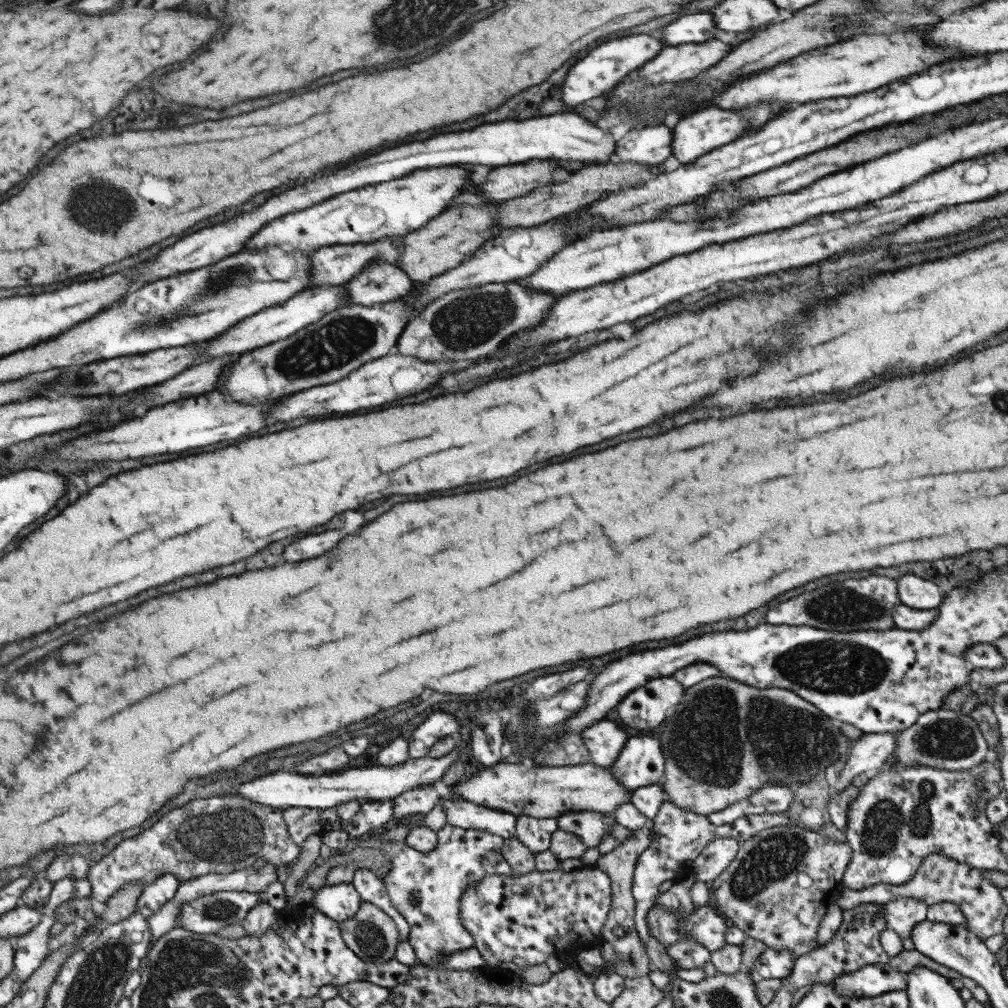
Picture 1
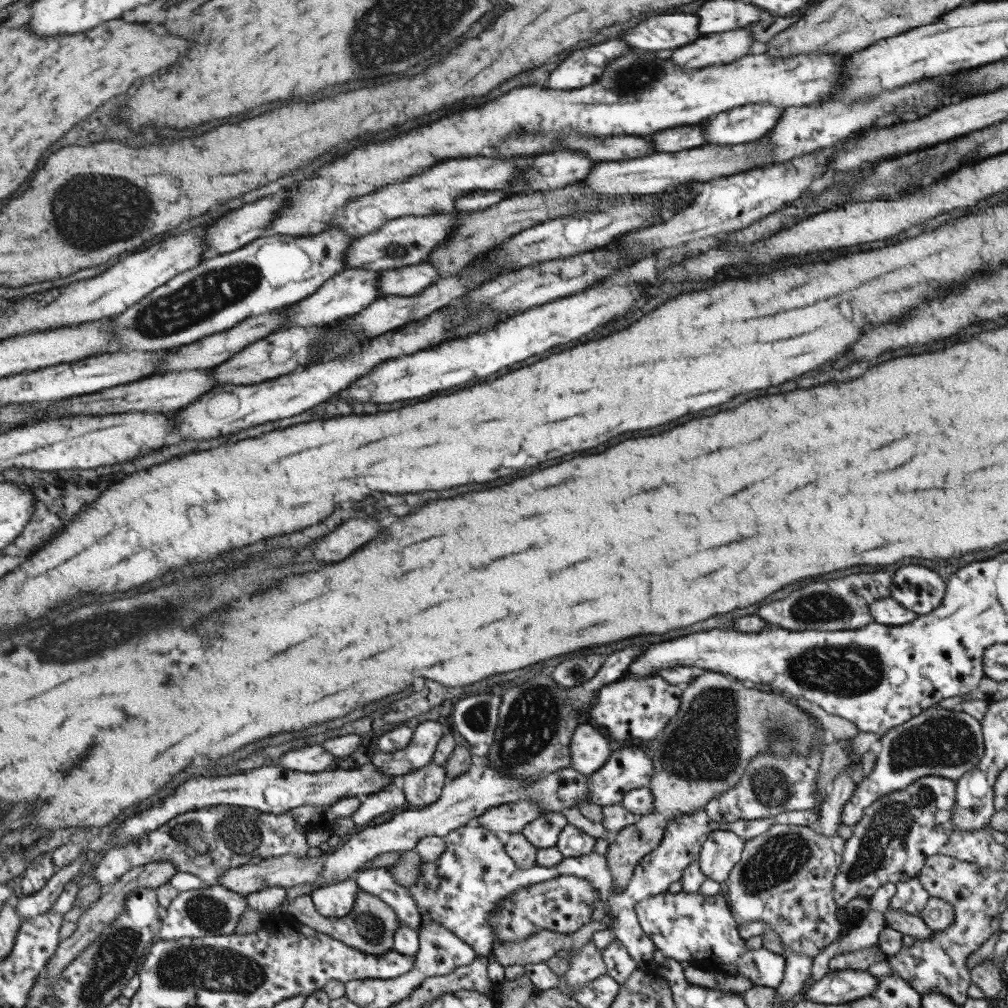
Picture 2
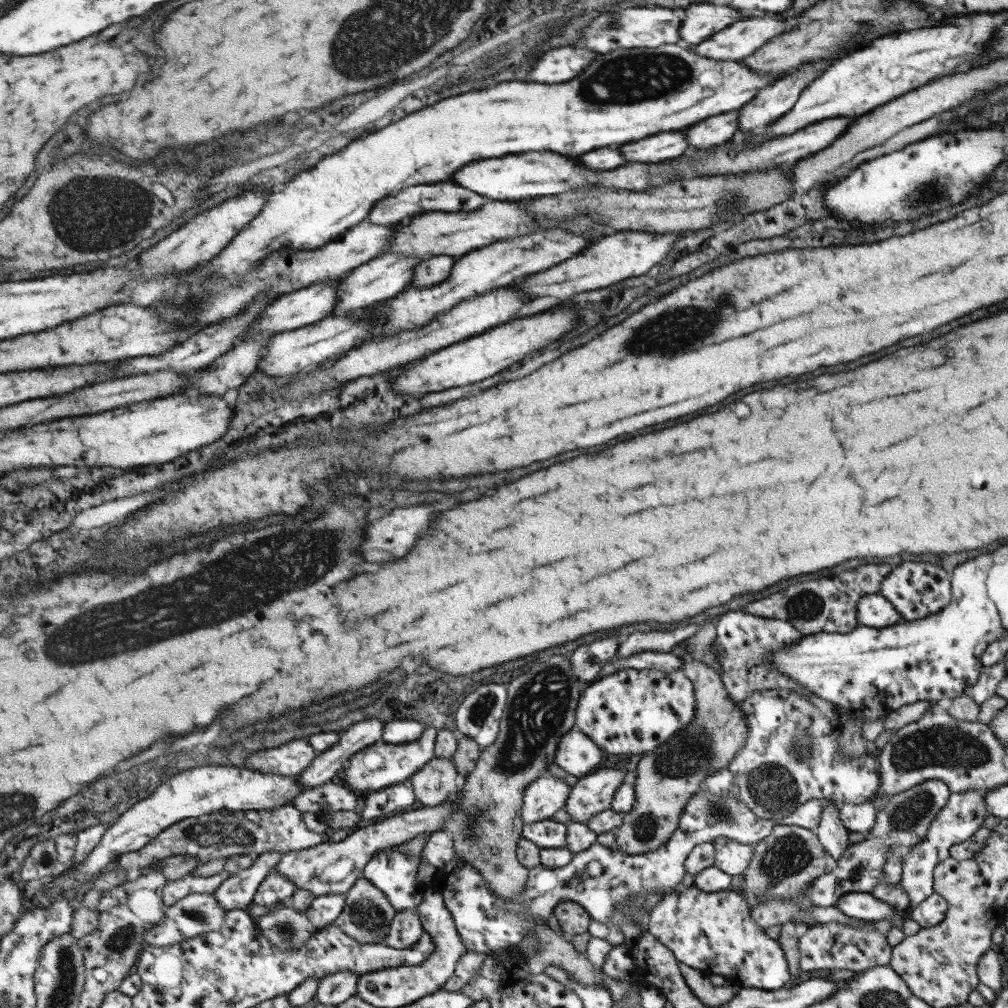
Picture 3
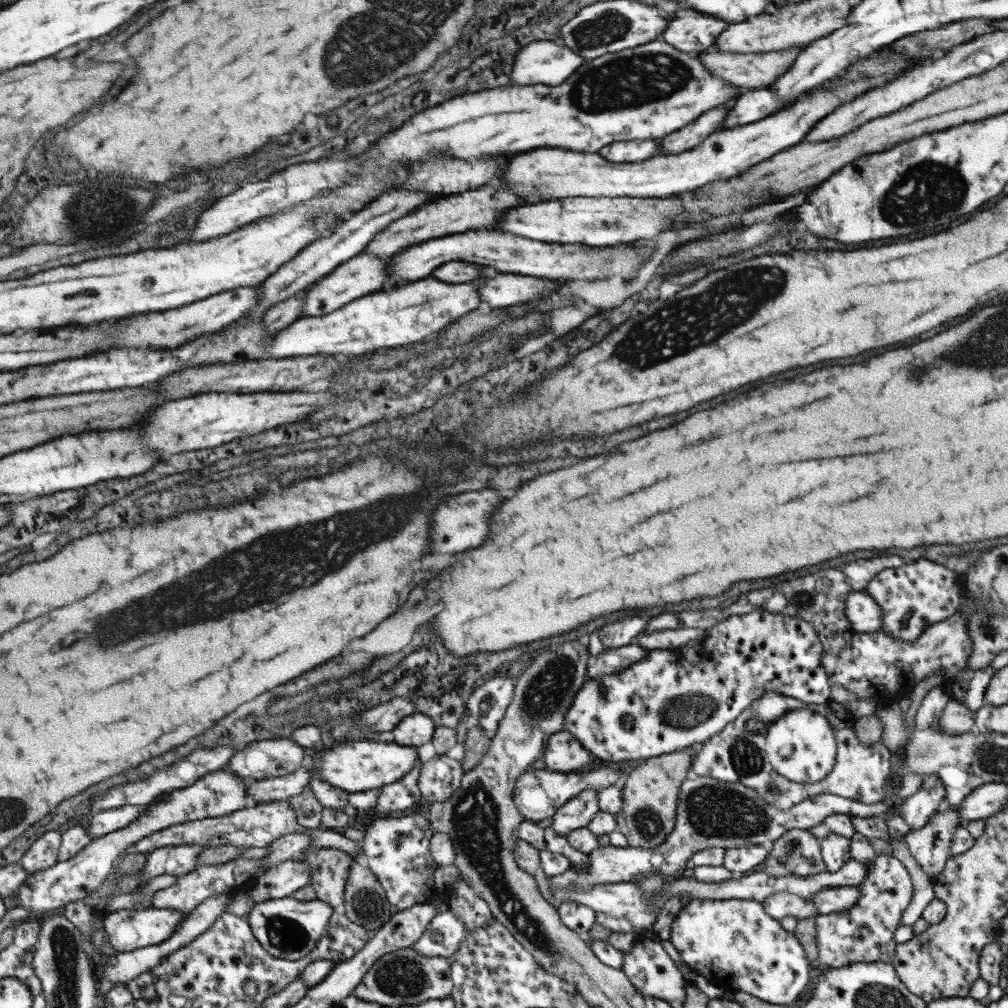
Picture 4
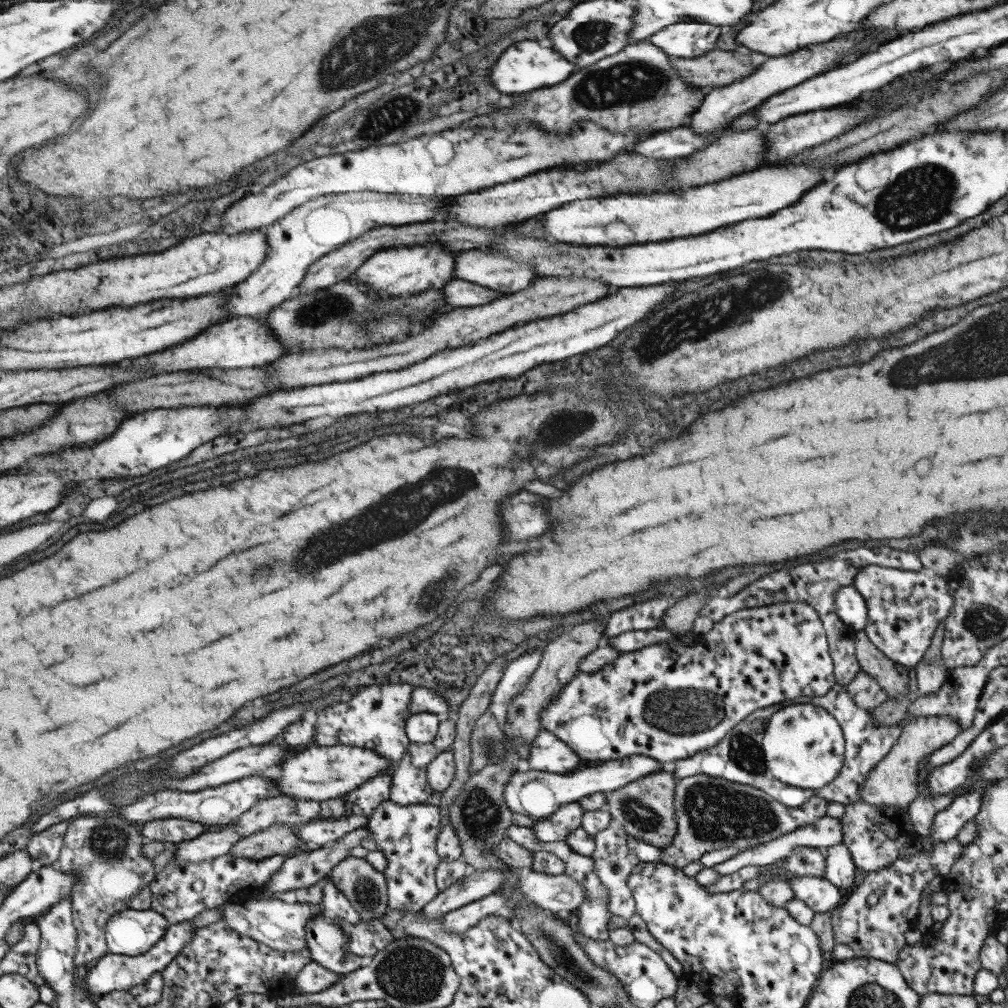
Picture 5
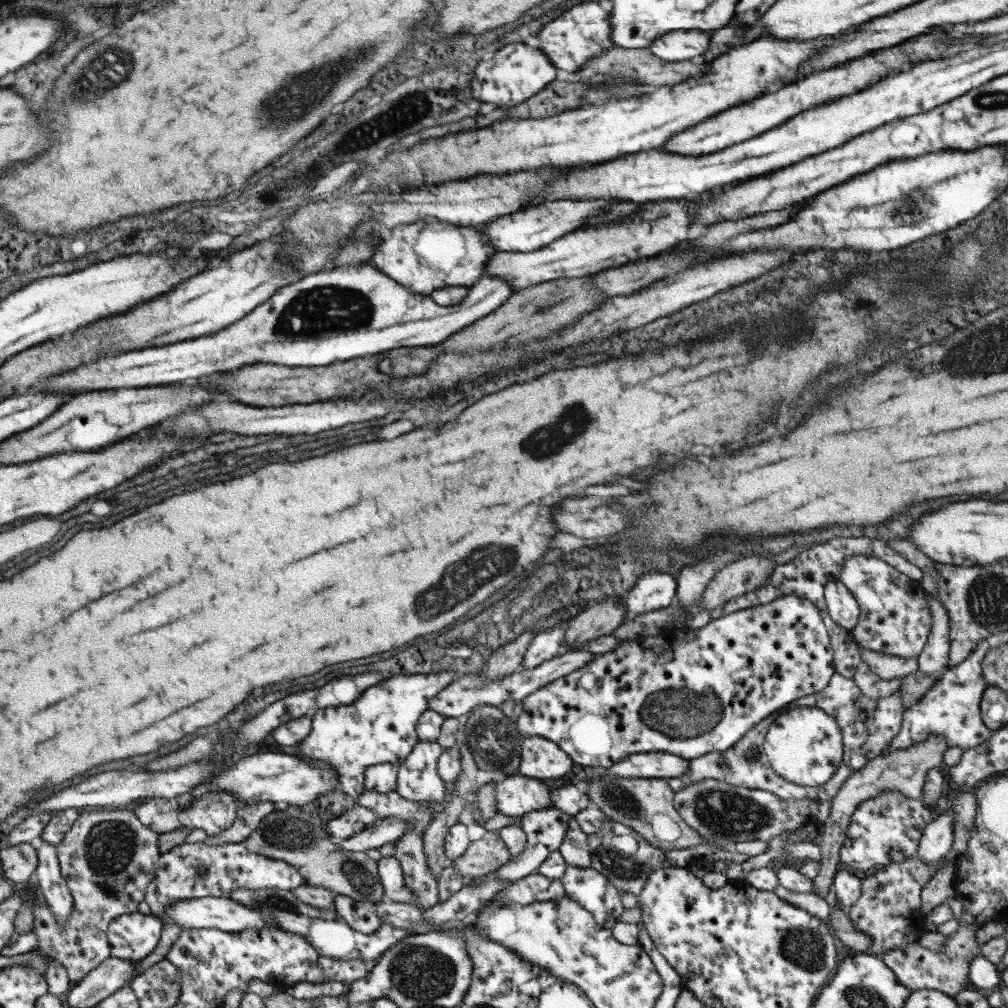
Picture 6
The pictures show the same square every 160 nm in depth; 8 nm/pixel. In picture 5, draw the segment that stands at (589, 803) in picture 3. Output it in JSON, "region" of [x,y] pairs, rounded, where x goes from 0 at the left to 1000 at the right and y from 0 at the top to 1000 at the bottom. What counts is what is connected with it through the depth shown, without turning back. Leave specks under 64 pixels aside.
{"region":[[[571,796],[558,798],[545,810],[531,813],[527,823],[535,835],[547,840],[553,834],[560,834],[567,823],[575,819],[578,807]]]}

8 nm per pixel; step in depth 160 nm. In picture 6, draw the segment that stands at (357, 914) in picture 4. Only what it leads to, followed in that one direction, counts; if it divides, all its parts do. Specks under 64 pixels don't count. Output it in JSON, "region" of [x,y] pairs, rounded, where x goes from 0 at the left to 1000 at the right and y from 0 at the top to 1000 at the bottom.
{"region":[[[289,798],[273,801],[257,814],[255,821],[240,833],[244,842],[271,853],[281,854],[293,861],[302,871],[303,877],[288,884],[297,895],[311,901],[329,901],[331,890],[328,885],[360,894],[366,899],[379,893],[381,887],[374,867],[374,855],[366,852],[361,845],[338,843],[335,837],[327,833],[321,820],[322,815],[314,810],[313,802],[303,807],[297,801]]]}

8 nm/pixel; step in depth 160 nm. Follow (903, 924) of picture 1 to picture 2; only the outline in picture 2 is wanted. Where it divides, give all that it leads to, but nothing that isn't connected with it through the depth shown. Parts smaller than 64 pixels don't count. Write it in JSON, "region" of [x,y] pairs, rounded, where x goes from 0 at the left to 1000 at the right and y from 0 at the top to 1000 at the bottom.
{"region":[[[909,869],[902,871],[902,873],[889,875],[887,878],[889,883],[882,892],[881,901],[895,903],[898,907],[906,909],[910,908],[913,903],[916,903],[923,889],[914,879]]]}

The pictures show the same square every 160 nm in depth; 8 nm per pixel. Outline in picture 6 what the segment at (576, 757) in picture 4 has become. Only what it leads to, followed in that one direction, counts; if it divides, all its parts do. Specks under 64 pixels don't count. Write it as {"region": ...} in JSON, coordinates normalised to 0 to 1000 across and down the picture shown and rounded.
{"region":[[[538,730],[518,731],[514,769],[530,772],[555,772],[565,766],[567,754],[551,737]]]}

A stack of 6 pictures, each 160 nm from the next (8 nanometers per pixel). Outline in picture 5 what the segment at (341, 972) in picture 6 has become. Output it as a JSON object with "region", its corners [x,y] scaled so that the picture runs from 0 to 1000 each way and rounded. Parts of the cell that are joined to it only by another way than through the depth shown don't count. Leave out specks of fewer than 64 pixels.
{"region":[[[307,952],[302,960],[299,960],[297,964],[294,965],[292,975],[290,979],[295,986],[289,985],[289,987],[305,987],[310,985],[316,985],[322,983],[322,980],[328,979],[330,976],[334,975],[339,970],[338,966],[330,965],[328,962],[324,962],[318,959],[318,956],[311,955]]]}

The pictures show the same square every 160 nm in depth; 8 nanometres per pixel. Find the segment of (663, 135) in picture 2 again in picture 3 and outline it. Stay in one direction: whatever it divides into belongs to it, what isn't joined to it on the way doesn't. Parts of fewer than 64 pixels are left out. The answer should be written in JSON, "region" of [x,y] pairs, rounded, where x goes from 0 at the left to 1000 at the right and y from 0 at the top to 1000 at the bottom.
{"region":[[[733,108],[721,110],[681,126],[677,132],[684,147],[705,147],[725,139],[731,132],[731,112]]]}

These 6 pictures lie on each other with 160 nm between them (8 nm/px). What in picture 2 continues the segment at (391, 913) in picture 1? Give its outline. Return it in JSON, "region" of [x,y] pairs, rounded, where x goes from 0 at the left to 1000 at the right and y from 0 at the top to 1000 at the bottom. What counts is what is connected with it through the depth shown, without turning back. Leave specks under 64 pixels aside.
{"region":[[[386,860],[361,862],[352,866],[350,872],[357,883],[373,889],[388,901],[395,917],[410,922],[417,919],[417,908],[411,891],[402,879],[390,874]]]}

